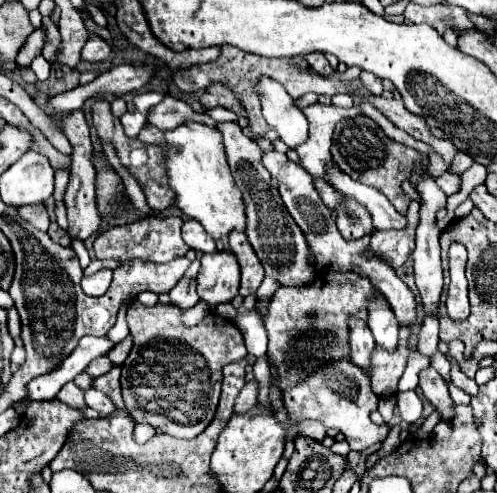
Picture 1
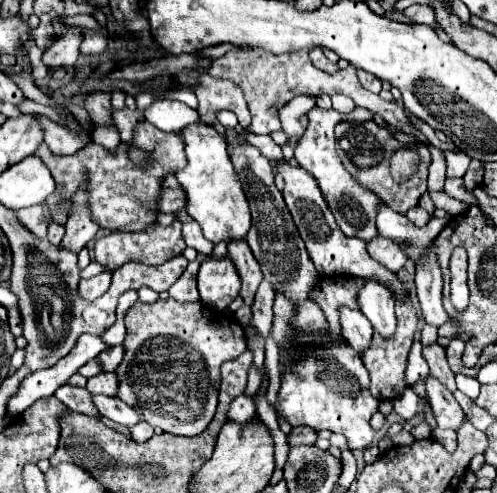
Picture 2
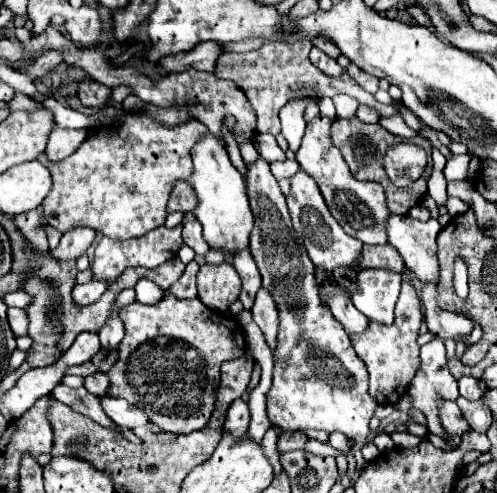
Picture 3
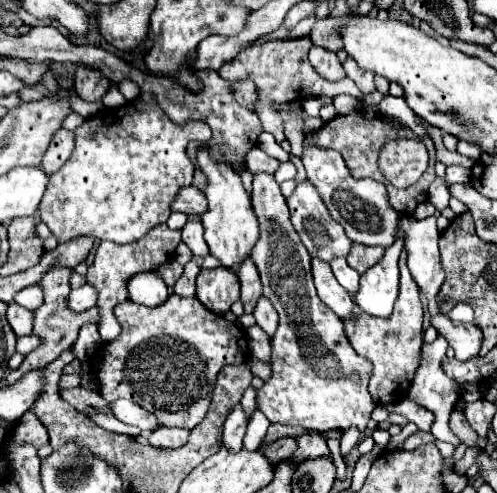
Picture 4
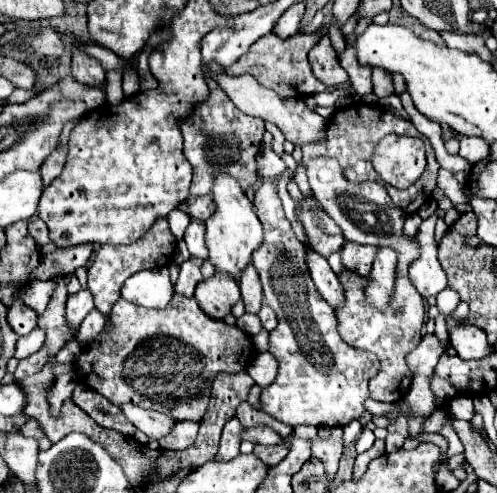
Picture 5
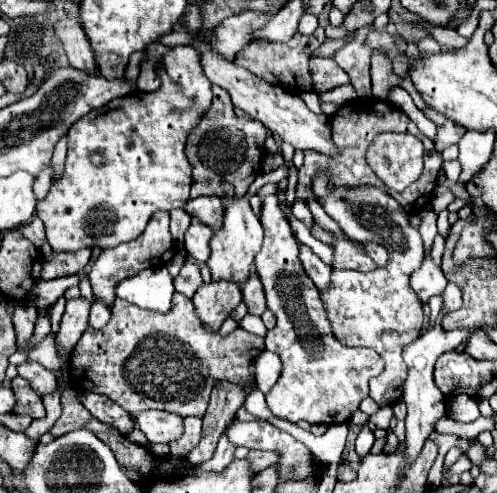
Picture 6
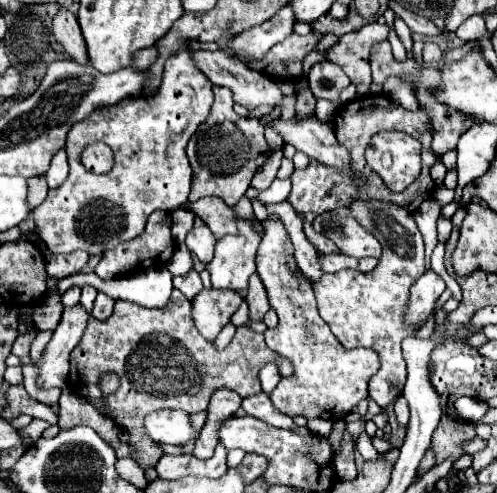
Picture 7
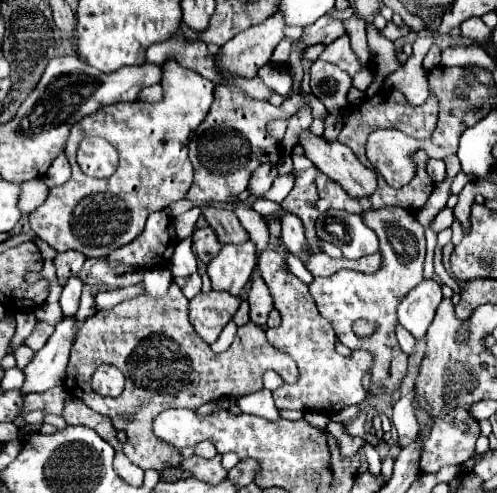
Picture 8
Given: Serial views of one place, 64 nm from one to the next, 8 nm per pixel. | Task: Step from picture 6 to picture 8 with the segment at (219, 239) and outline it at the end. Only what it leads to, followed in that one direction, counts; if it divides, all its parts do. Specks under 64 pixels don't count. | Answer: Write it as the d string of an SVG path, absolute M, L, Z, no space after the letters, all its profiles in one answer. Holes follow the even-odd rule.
M254 242L246 244L224 244L220 254L208 264L208 276L212 280L212 290L230 292L238 296L248 284L250 274L256 266L256 248Z

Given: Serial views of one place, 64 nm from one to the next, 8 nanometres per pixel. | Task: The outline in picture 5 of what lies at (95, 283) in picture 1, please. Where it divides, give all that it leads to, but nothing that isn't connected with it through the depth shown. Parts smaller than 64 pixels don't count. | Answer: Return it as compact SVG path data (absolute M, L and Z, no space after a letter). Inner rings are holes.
M82 290L78 294L70 294L68 296L68 304L66 304L66 324L72 330L72 336L78 336L80 324L82 320L88 316L88 312L94 308L94 300L92 294L88 290Z

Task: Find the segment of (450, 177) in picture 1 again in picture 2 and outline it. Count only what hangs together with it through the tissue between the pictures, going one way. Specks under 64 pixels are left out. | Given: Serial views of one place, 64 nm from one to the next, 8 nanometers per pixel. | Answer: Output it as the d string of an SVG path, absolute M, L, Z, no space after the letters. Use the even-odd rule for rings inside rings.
M446 178L446 186L444 186L444 192L452 198L458 198L466 204L476 204L476 198L472 196L470 190L466 190L462 178Z

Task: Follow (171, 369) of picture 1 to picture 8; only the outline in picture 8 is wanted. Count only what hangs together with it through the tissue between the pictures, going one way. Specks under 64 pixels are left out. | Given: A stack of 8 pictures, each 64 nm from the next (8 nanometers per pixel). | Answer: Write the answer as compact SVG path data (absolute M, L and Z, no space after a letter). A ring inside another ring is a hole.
M172 282L166 296L160 296L160 298L138 296L138 298L116 304L108 312L92 314L84 322L84 326L80 328L80 332L76 334L76 340L72 344L72 352L68 358L68 376L64 380L64 386L70 396L84 400L84 404L88 404L88 408L92 408L92 410L110 416L114 428L126 433L124 454L132 460L132 464L136 464L142 470L160 472L160 468L164 468L164 464L180 464L180 460L184 460L174 446L158 439L153 433L152 423L160 412L164 412L168 408L200 408L202 404L222 398L222 396L242 396L242 394L256 392L262 388L262 376L266 370L278 372L284 378L284 382L288 382L288 384L298 380L296 362L288 354L280 352L278 348L272 348L272 344L268 344L266 332L252 322L238 328L236 340L232 342L232 346L226 352L214 354L210 350L210 346L194 332L192 324L188 322L188 300L180 292L180 288ZM100 364L112 364L126 376L126 388L118 398L102 398L100 394L96 394L90 388L90 378ZM140 404L144 408L140 408L140 412L136 412L132 422L126 422L122 416L134 412Z

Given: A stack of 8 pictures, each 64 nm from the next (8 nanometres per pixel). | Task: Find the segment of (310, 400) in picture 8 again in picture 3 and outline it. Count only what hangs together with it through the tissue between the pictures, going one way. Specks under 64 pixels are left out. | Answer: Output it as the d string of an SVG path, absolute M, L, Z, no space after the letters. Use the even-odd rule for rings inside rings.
M266 160L248 166L246 188L256 220L250 252L262 274L262 286L272 294L280 312L274 380L266 394L266 414L282 430L336 430L364 444L368 440L368 422L379 405L368 394L366 364L356 356L348 334L320 300L314 264L292 228L284 194Z

